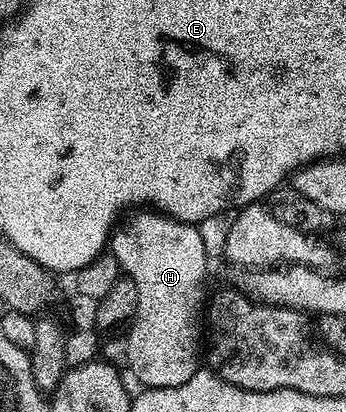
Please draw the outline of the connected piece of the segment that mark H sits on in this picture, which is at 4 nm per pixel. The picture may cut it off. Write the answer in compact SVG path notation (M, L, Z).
M143 208L136 218L120 221L110 239L109 250L119 261L119 269L126 277L137 284L137 312L135 321L130 323L127 334L127 362L131 365L131 374L140 382L140 387L156 390L173 388L185 384L201 369L201 330L199 322L205 318L205 294L203 281L207 278L209 257L202 242L199 226L182 222L160 214L154 208Z

